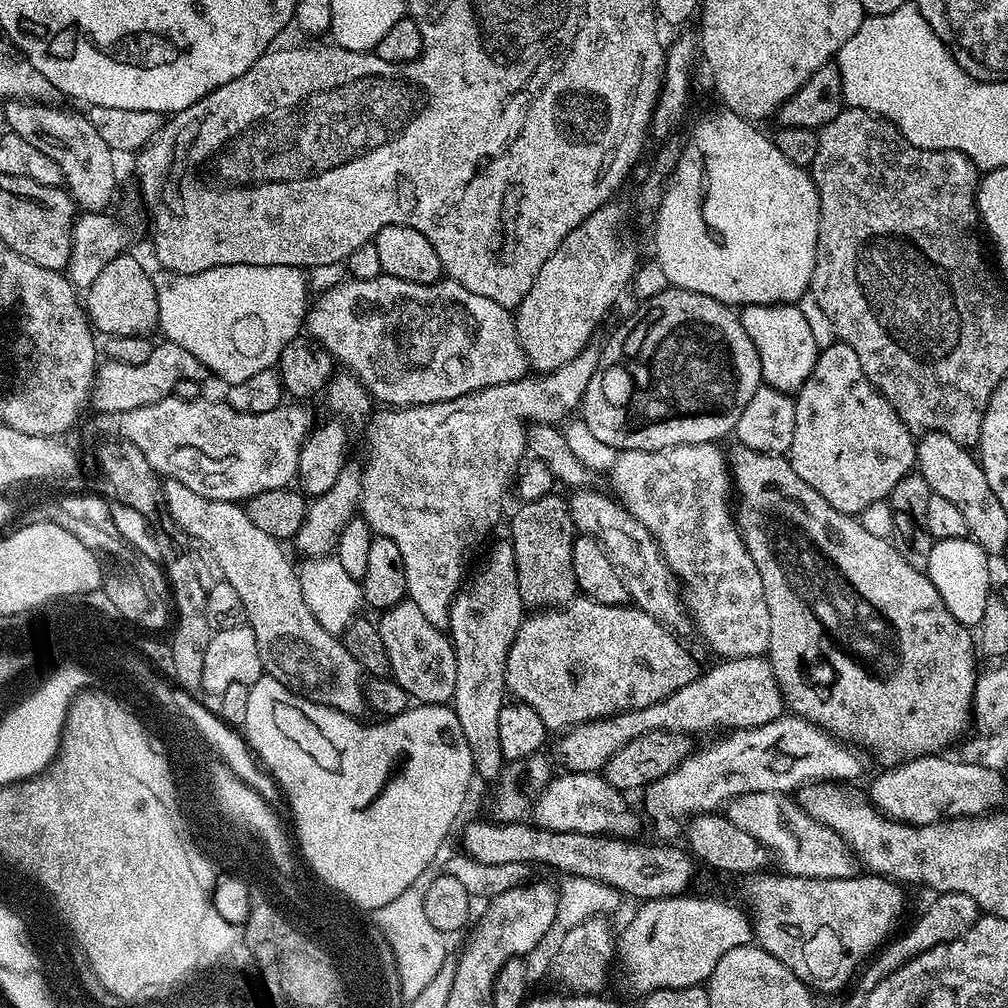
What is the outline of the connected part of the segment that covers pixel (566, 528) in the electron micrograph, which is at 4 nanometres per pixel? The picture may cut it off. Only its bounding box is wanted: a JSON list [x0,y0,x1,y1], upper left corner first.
[510,494,578,610]

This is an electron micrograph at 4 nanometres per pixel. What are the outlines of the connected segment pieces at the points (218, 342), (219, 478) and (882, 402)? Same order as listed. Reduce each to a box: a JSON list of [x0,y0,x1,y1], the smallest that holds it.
[[152,264,310,385],[111,395,314,502],[786,342,916,514]]

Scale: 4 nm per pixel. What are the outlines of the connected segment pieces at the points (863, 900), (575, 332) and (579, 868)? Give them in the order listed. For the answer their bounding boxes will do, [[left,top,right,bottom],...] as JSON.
[[743,872,905,993],[514,202,636,373],[460,820,697,902]]

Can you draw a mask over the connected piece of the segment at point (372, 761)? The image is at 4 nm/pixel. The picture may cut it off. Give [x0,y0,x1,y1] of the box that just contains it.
[242,674,476,906]

